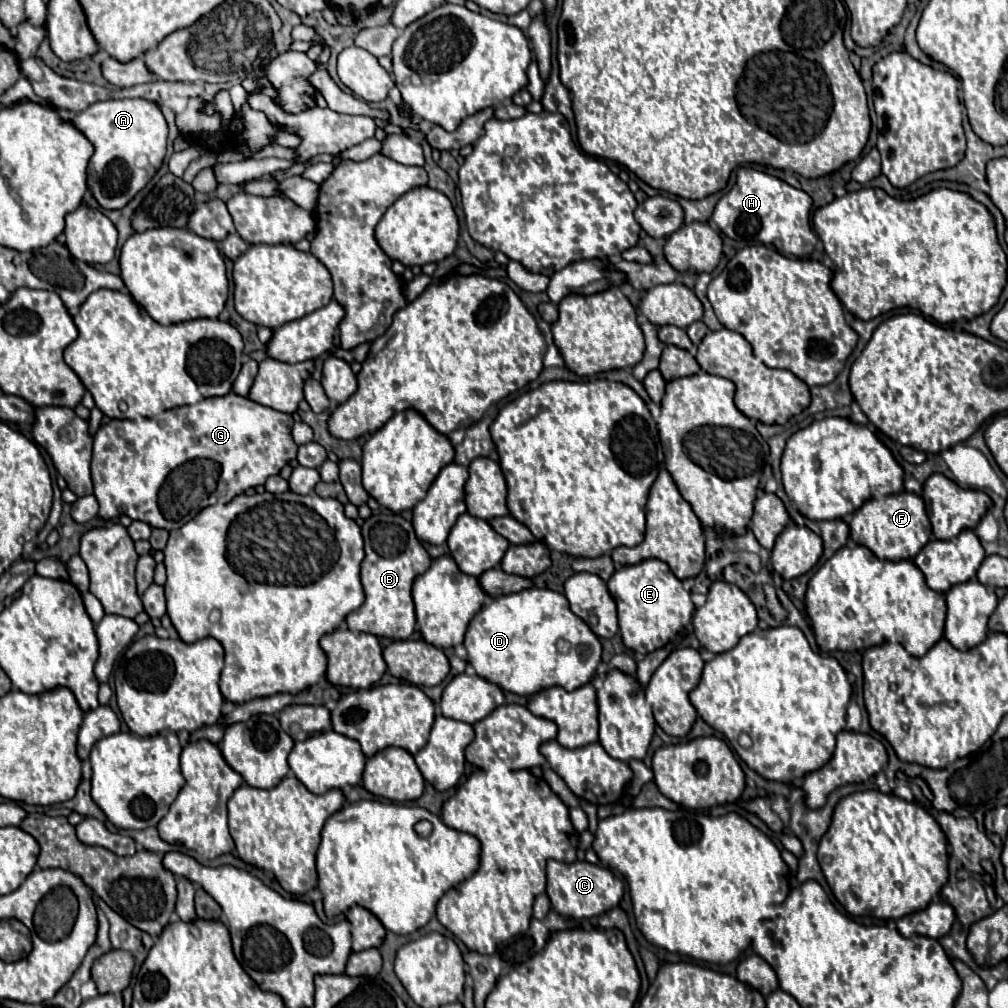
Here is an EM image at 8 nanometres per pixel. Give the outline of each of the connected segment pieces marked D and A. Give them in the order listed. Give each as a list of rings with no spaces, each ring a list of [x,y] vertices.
[[[526,588],[494,598],[470,620],[464,646],[468,650],[468,662],[480,678],[500,686],[504,692],[518,696],[532,696],[534,692],[552,686],[562,686],[572,692],[594,678],[602,656],[602,644],[598,636],[594,636],[594,632],[574,612],[570,612],[564,594],[548,588]]]
[[[140,98],[96,102],[76,114],[70,124],[74,124],[96,148],[88,164],[88,188],[104,210],[124,208],[152,180],[166,156],[168,126],[154,102]]]

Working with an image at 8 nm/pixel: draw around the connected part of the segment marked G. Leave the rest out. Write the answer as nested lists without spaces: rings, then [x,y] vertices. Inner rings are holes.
[[[234,392],[226,394],[226,396],[214,396],[210,400],[200,400],[198,404],[194,406],[178,406],[178,408],[170,408],[170,410],[164,410],[160,412],[158,416],[150,418],[150,420],[110,420],[108,424],[102,424],[94,436],[94,454],[92,454],[92,484],[94,484],[94,496],[98,500],[98,516],[102,520],[112,520],[112,518],[118,518],[122,514],[130,516],[132,520],[140,520],[140,522],[146,522],[150,524],[152,528],[164,528],[164,530],[174,530],[174,528],[180,528],[182,524],[190,522],[202,508],[206,506],[212,506],[212,504],[218,504],[218,502],[230,502],[234,496],[240,496],[244,494],[248,488],[254,488],[254,486],[260,486],[264,484],[270,476],[274,474],[280,474],[280,470],[296,458],[296,442],[292,440],[292,416],[290,414],[284,414],[284,412],[278,412],[274,408],[266,408],[262,404],[254,404],[254,400],[250,398],[242,398]],[[208,462],[214,462],[218,466],[218,478],[216,482],[212,484],[212,466]]]

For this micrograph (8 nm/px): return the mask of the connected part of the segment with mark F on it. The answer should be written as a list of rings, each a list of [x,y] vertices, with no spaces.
[[[912,492],[886,496],[880,500],[868,500],[852,516],[850,538],[856,544],[870,548],[880,560],[912,560],[932,538],[932,528],[924,508],[924,500]]]

